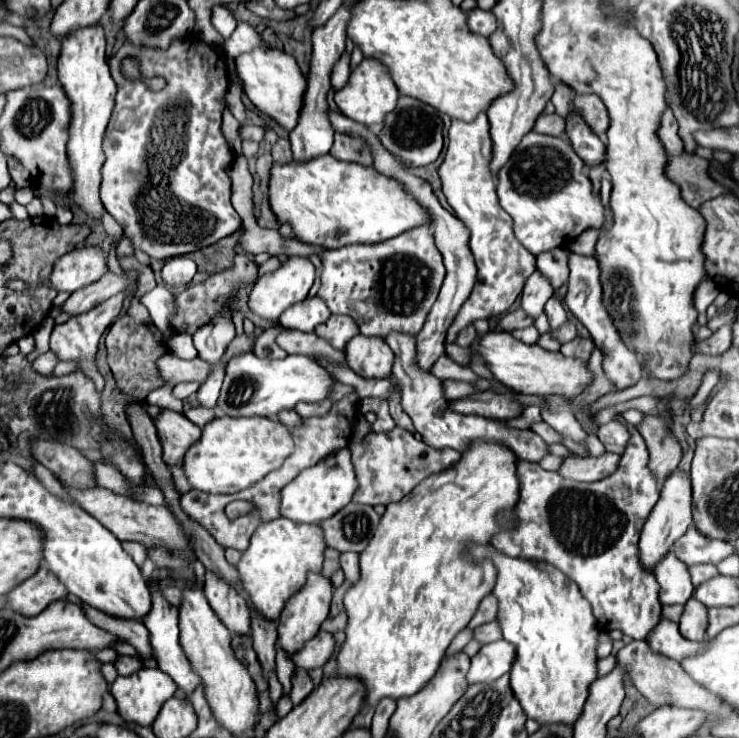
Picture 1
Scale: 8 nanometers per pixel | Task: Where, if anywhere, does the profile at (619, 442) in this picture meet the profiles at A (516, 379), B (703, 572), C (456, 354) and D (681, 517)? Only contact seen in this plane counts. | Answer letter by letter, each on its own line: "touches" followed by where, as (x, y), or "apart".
A: apart
B: apart
C: apart
D: apart

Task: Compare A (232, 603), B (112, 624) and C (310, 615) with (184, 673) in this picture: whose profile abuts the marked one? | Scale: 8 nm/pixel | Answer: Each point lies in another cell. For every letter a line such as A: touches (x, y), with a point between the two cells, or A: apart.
A: apart
B: touches (149, 638)
C: apart

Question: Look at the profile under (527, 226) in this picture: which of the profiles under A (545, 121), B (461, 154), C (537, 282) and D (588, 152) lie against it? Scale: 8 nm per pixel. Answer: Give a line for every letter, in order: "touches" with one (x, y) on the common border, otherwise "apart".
A: touches (546, 133)
B: touches (511, 219)
C: apart
D: touches (577, 153)

